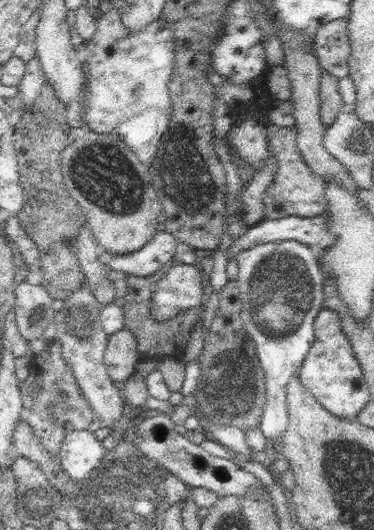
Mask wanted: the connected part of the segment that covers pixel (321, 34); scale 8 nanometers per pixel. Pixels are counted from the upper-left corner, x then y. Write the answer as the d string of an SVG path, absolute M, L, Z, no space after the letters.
M333 19L331 23L323 23L313 33L315 57L323 73L333 75L337 81L349 75L347 59L349 59L349 31L347 19Z

